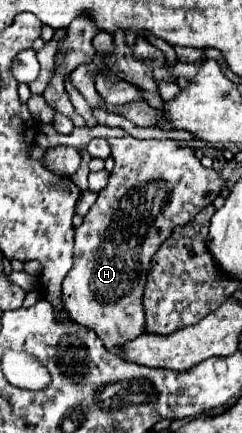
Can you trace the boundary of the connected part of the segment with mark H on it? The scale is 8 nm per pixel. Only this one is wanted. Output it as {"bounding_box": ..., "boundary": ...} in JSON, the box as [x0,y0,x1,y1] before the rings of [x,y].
{"bounding_box":[62,124,226,356],"boundary":[[[102,124],[90,128],[90,136],[102,136],[110,142],[116,166],[110,172],[110,184],[98,192],[82,226],[76,228],[74,266],[62,280],[62,304],[74,322],[94,330],[106,350],[120,356],[126,342],[146,332],[142,296],[156,250],[176,226],[190,224],[200,210],[212,204],[226,188],[226,180],[220,176],[220,170],[204,168],[194,156],[194,150],[176,140],[136,140],[122,128],[108,128]]]}

